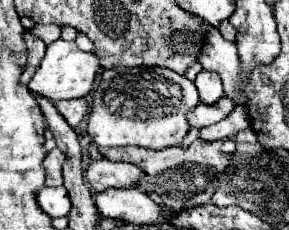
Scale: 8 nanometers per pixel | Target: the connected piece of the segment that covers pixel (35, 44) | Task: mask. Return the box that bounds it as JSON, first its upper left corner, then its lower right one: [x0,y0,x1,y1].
[20,31,46,85]

